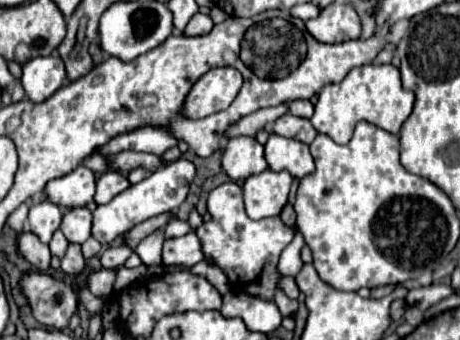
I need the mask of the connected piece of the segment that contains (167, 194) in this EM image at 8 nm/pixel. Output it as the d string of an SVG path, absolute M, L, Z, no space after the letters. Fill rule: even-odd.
M178 158L174 162L166 162L166 166L162 166L162 170L154 170L142 182L138 182L138 184L130 186L128 190L120 192L112 202L108 202L104 206L98 206L94 210L92 236L96 240L100 240L102 244L110 244L112 240L116 240L124 232L128 232L132 226L152 218L152 216L176 210L186 200L186 196L190 192L190 182L194 180L194 174L196 174L196 168L186 158Z

